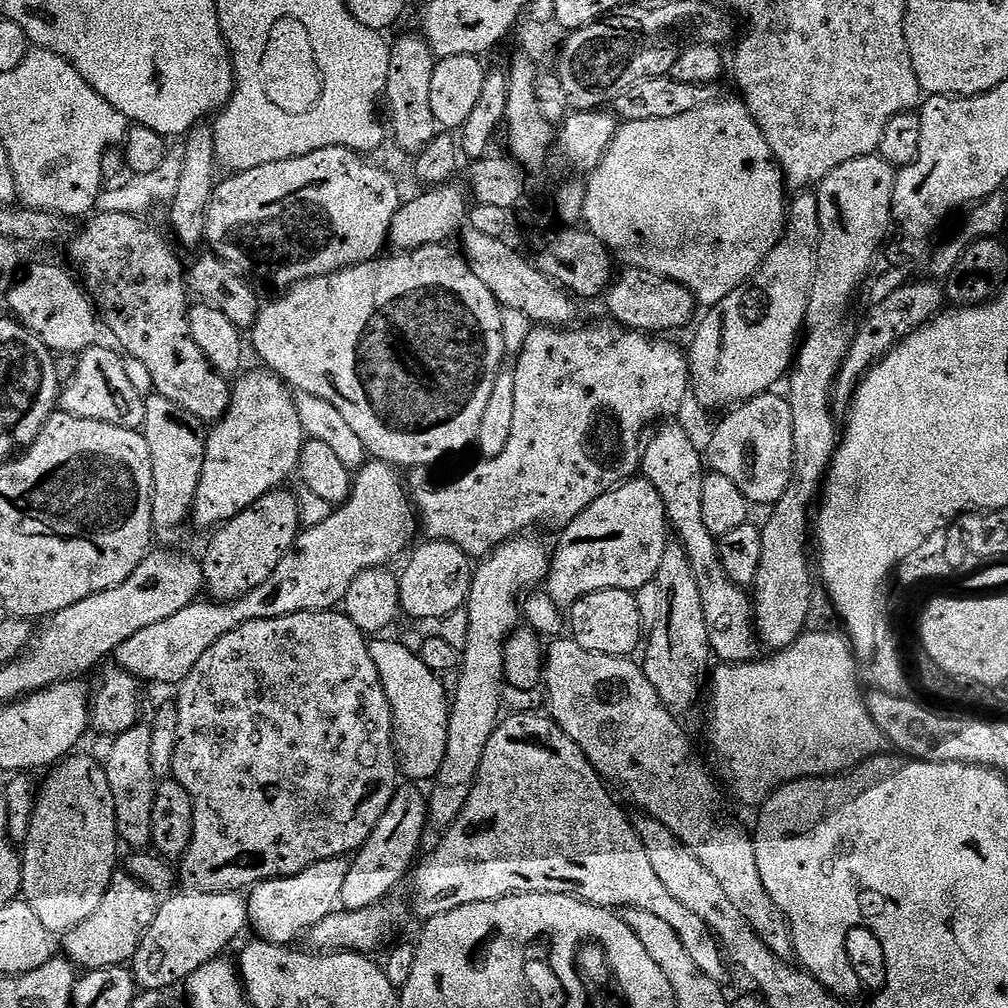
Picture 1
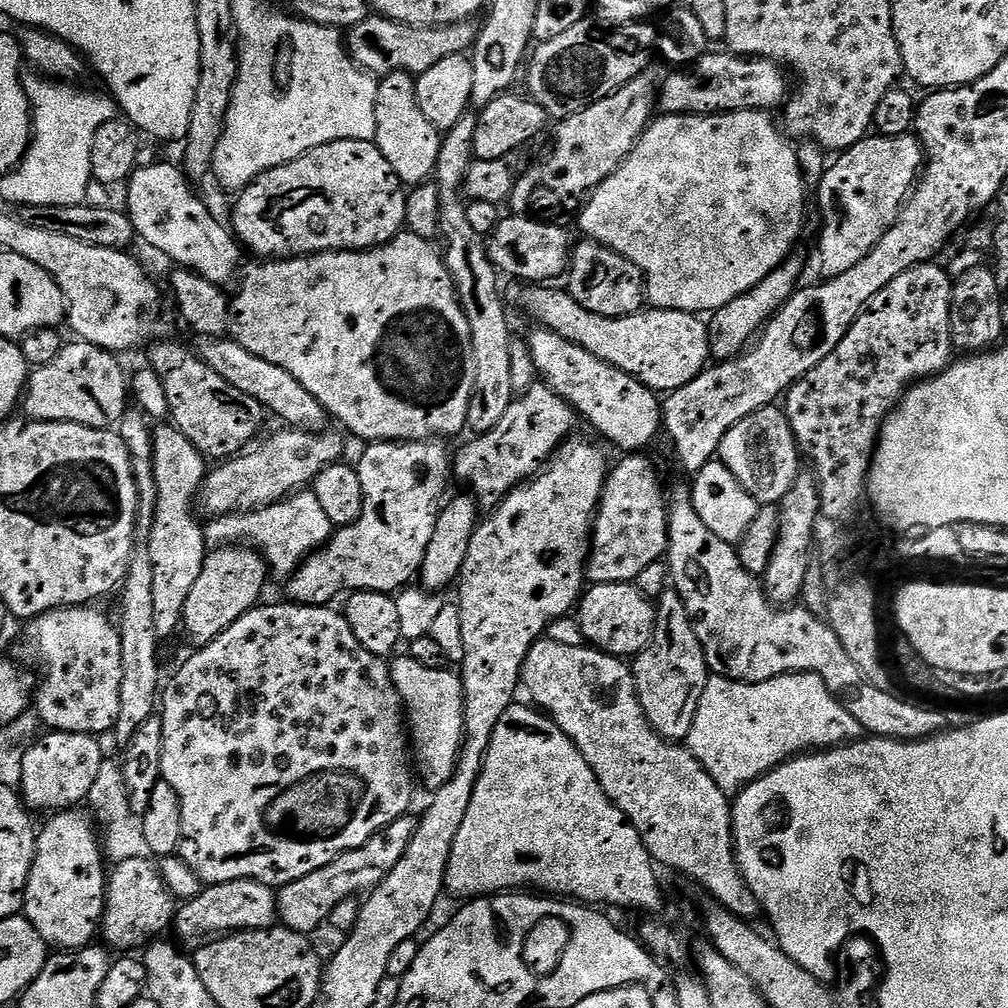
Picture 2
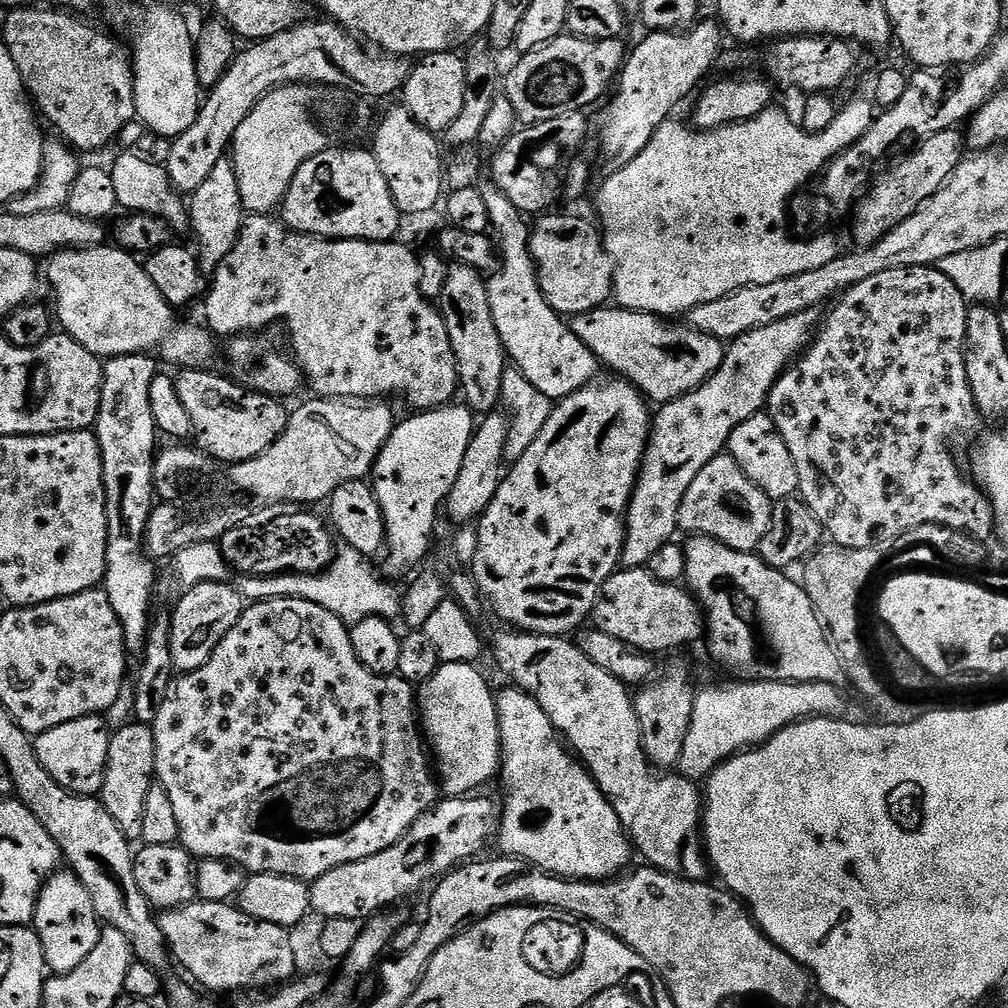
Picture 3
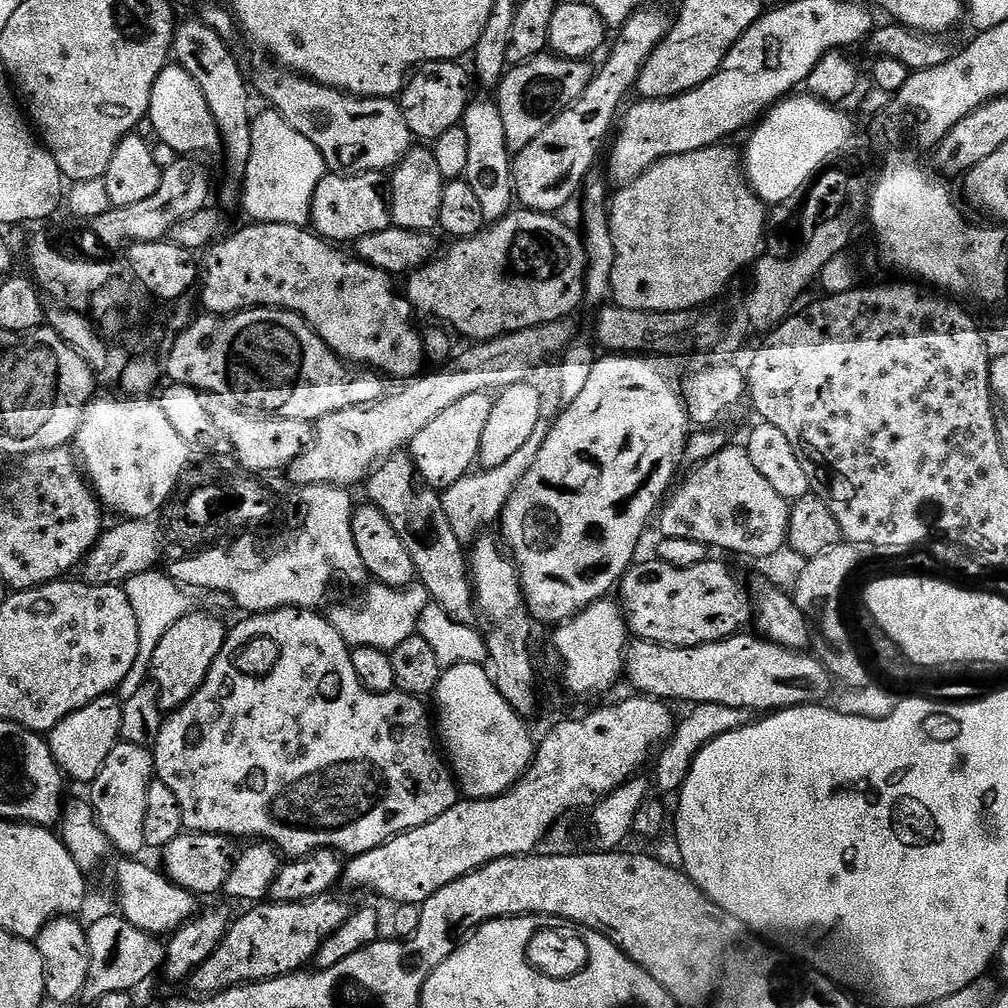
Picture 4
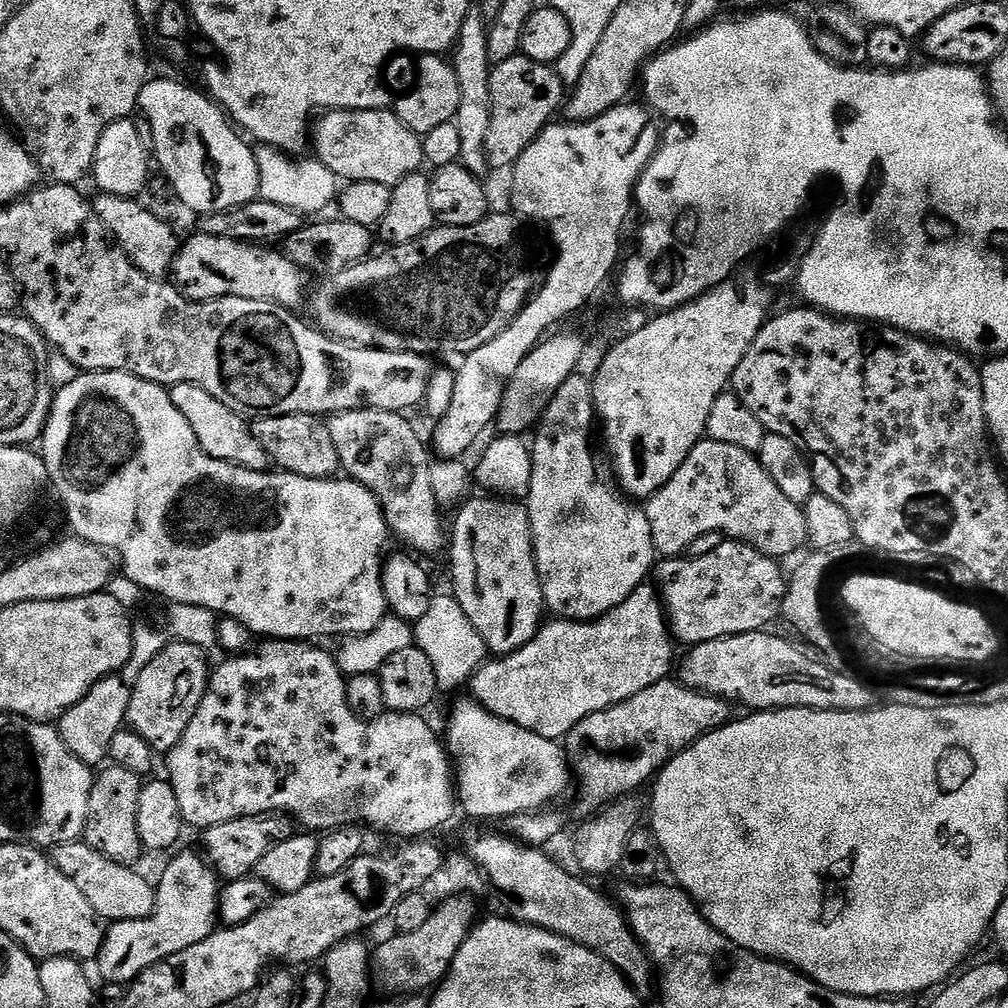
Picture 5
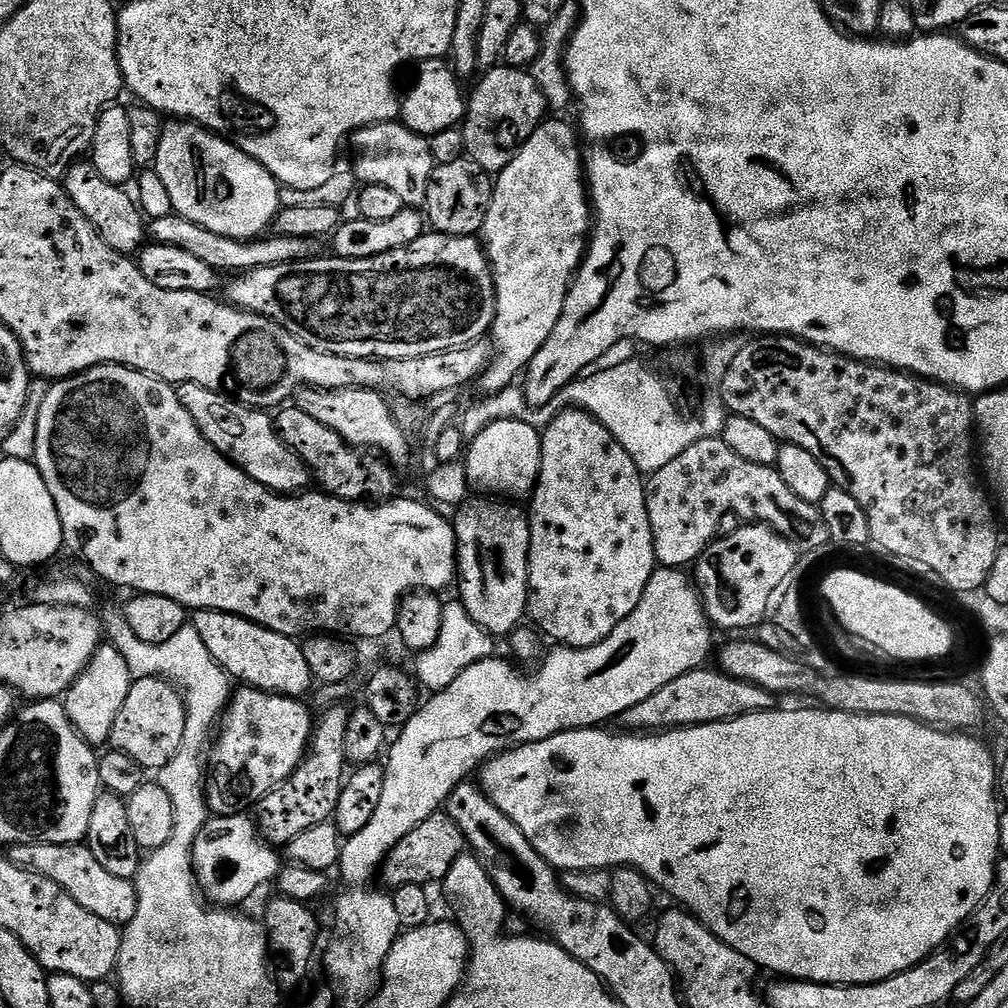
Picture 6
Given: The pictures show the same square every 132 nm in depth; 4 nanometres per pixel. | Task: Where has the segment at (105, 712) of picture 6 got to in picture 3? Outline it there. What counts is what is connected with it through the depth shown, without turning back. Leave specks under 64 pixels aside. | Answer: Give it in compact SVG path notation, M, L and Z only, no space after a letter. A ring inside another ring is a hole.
M103 715L78 718L74 722L62 722L54 730L46 730L35 737L34 743L38 762L66 790L79 796L96 796L104 785L106 758L110 754L112 737L108 731Z

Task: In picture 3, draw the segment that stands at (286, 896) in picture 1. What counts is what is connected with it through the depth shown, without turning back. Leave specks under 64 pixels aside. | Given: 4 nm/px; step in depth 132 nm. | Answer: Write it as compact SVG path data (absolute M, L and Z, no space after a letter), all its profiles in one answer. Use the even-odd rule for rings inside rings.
M476 794L471 798L441 799L433 804L430 811L423 812L414 822L414 826L410 826L406 830L406 834L402 834L402 838L398 838L398 842L394 842L394 846L390 846L378 854L370 854L370 858L362 858L358 862L350 862L349 864L340 864L334 870L330 870L319 876L318 879L311 881L309 887L311 911L315 914L317 912L324 920L350 918L364 922L385 910L391 909L388 908L391 904L406 899L411 892L418 891L427 880L439 881L461 862L475 861L483 853L480 851L491 840L493 843L500 826L500 808L497 801L495 804L494 801L487 800L486 797L480 795L484 794Z

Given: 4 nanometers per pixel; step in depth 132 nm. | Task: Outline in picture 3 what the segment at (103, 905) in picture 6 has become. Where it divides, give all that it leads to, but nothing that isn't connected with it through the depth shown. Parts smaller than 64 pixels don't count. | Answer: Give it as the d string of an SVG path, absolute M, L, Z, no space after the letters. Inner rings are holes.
M197 899L191 904L184 904L181 908L161 911L158 919L164 940L168 943L171 959L177 960L193 976L191 979L209 993L240 991L240 994L256 994L261 990L272 990L286 984L297 975L296 956L292 953L292 940L288 937L291 936L289 929L274 926L274 922L250 918L240 907L231 903L219 904Z

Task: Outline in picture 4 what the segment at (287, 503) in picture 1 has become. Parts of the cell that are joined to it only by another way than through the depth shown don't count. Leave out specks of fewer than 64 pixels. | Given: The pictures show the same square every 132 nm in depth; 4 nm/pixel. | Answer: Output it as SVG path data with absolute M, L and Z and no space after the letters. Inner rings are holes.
M199 610L189 612L186 618L174 622L174 626L166 630L154 650L150 665L150 680L156 686L160 708L165 714L174 713L190 702L190 698L202 686L214 658L218 658L225 635L226 627L218 617Z

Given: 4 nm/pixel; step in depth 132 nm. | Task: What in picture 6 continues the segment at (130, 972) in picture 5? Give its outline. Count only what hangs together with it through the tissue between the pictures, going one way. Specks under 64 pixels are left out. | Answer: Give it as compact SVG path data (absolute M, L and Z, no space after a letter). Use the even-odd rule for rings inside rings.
M213 815L192 847L192 868L201 893L213 905L240 906L236 904L250 899L263 884L275 881L282 867L282 859L276 852L279 851L264 841L251 815Z

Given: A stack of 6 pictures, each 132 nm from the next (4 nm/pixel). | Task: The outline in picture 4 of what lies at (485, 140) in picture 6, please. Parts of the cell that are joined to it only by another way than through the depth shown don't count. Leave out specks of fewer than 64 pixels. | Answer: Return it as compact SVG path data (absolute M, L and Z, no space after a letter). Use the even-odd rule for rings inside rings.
M541 54L513 64L505 71L498 85L498 103L502 114L502 127L506 129L508 147L520 152L569 104L580 97L582 90L592 80L593 65L588 60L568 60L565 56Z

